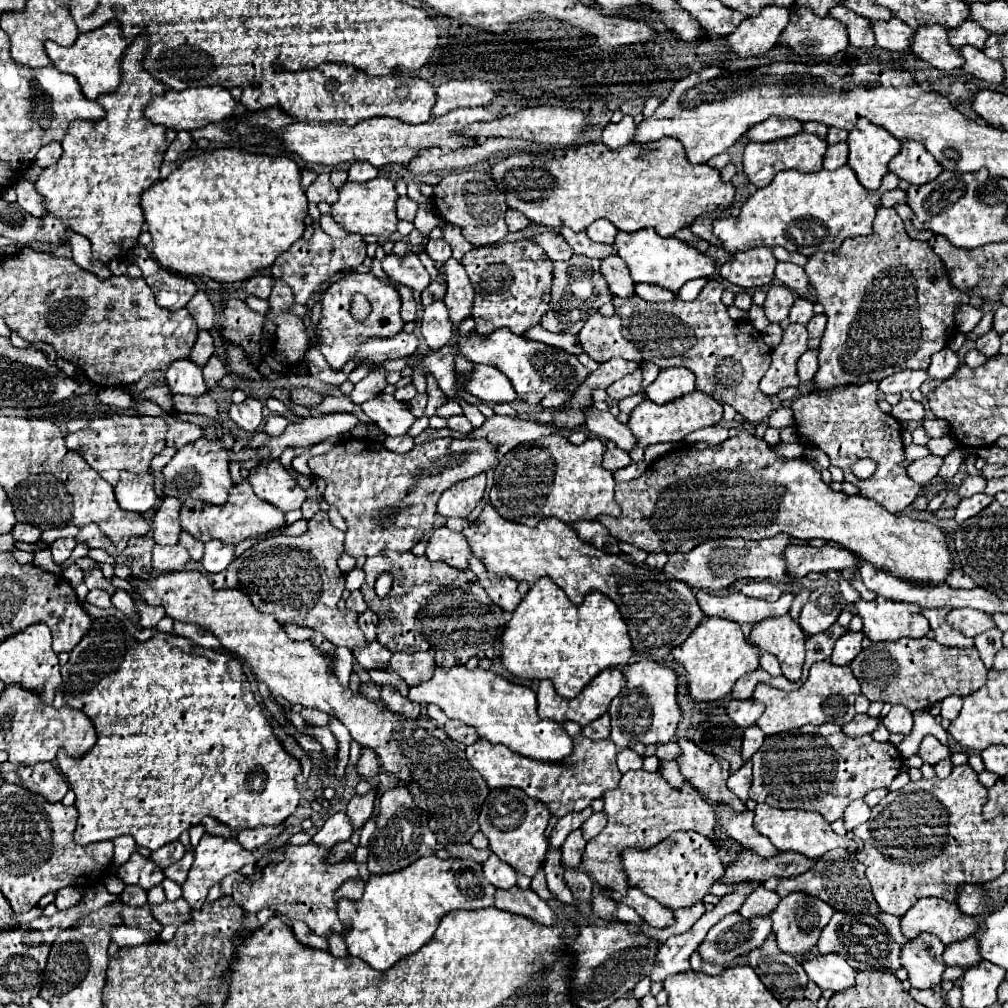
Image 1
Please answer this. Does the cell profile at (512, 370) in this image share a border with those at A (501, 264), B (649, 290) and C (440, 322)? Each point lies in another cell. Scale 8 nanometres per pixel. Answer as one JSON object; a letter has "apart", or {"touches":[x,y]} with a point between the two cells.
{"A":{"touches":[496,328]},"B":"apart","C":{"touches":[441,347]}}

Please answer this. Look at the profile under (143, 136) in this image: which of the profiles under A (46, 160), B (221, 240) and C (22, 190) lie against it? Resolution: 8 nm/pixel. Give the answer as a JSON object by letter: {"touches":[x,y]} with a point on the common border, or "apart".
{"A":{"touches":[60,156]},"B":{"touches":[140,199]},"C":{"touches":[43,199]}}

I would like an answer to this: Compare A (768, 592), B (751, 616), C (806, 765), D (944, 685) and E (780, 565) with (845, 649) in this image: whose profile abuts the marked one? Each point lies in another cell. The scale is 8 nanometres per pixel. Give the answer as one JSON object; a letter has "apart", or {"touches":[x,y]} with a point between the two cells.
{"A":"apart","B":"apart","C":"apart","D":{"touches":[856,656]},"E":"apart"}

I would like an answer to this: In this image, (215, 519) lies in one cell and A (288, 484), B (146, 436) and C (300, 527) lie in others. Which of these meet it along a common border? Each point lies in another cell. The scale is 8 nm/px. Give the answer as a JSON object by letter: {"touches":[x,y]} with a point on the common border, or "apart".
{"A":{"touches":[261,498]},"B":"apart","C":{"touches":[276,529]}}

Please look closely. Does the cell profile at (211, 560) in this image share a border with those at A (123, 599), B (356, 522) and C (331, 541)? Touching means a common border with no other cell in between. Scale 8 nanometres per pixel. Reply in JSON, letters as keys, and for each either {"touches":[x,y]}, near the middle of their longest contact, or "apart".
{"A":"apart","B":"apart","C":{"touches":[222,570]}}

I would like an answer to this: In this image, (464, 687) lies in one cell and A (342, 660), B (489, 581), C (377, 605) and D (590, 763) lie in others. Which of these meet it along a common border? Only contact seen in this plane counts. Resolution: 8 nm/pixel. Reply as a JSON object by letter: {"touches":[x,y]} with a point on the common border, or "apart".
{"A":"apart","B":"apart","C":{"touches":[450,666]},"D":{"touches":[530,756]}}

